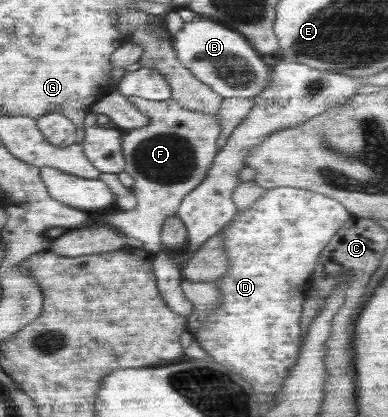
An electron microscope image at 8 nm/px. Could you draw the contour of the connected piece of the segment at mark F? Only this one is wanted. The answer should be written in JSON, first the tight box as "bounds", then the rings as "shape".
{"bounds":[105,95,222,255],"shape":[[[127,95],[127,99],[149,118],[149,125],[126,129],[121,137],[124,171],[134,180],[131,190],[137,198],[137,207],[133,211],[109,214],[105,224],[136,238],[145,251],[161,255],[160,236],[165,218],[177,216],[182,200],[205,180],[216,157],[222,129],[220,118],[215,114],[185,110],[172,98],[154,101]]]}

